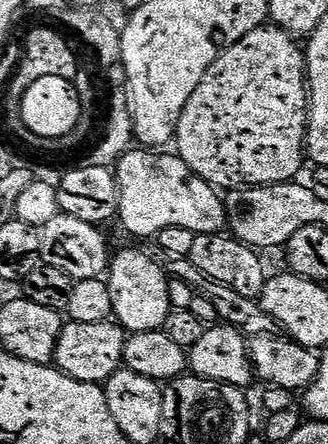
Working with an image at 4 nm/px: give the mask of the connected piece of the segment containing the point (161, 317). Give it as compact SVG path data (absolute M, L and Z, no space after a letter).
M123 250L112 259L107 275L111 298L114 300L113 318L130 335L162 329L169 319L171 278L164 265L160 266L149 254L141 250Z

